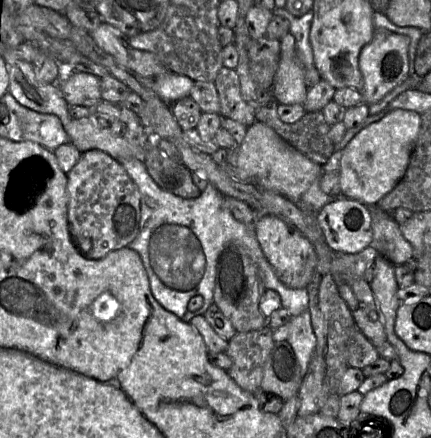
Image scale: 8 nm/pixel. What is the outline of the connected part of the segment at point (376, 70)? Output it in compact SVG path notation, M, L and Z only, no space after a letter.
M375 31L373 39L362 48L358 58L358 69L363 78L363 87L360 90L363 102L369 106L379 103L411 77L408 69L409 43L406 35Z

